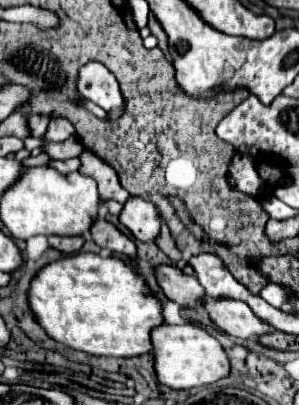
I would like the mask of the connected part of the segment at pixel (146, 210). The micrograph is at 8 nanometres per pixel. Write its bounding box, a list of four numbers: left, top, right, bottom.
[118,196,160,242]

